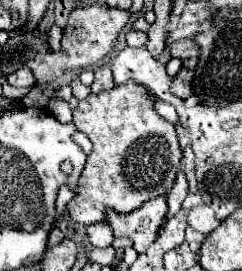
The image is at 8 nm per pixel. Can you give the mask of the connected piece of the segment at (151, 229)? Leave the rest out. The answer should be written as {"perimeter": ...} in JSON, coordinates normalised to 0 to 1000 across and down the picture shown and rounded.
{"perimeter":[[[649,727],[525,793],[450,779],[442,823],[459,830],[475,875],[517,867],[517,875],[550,882],[558,926],[591,934],[640,889],[682,793],[690,793],[690,742],[682,742],[682,727]]]}

